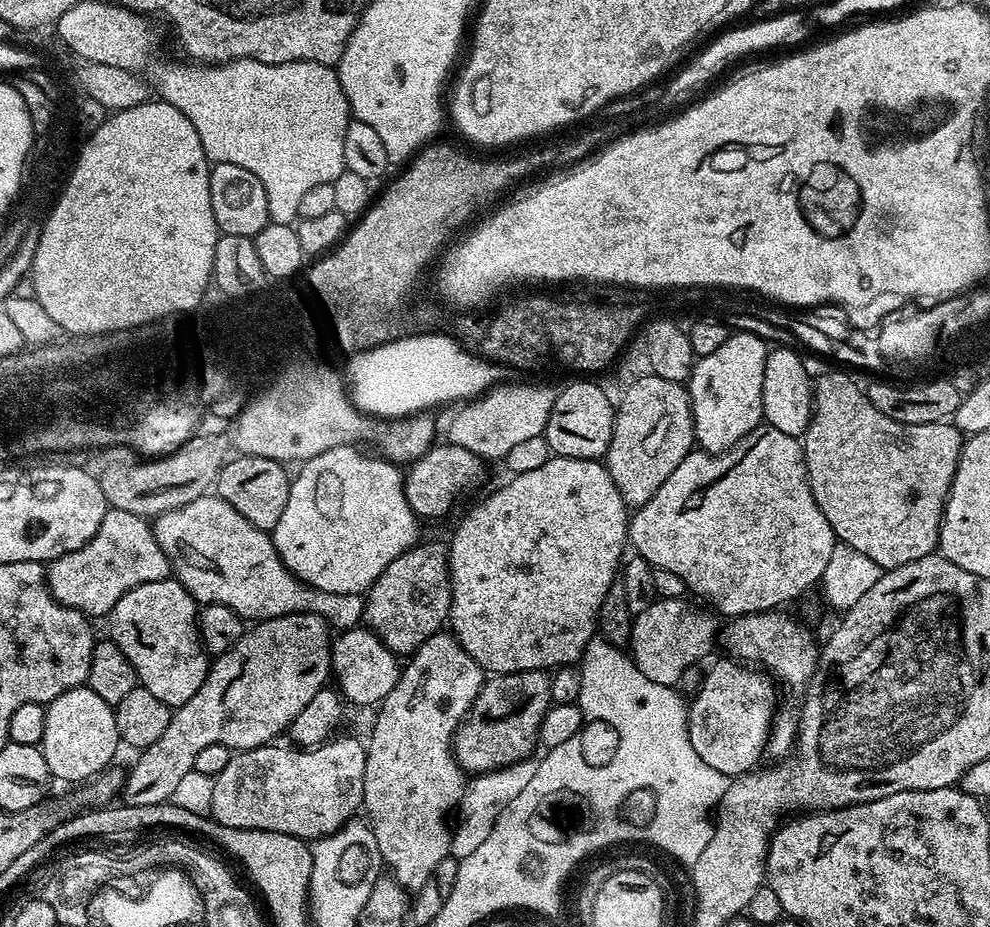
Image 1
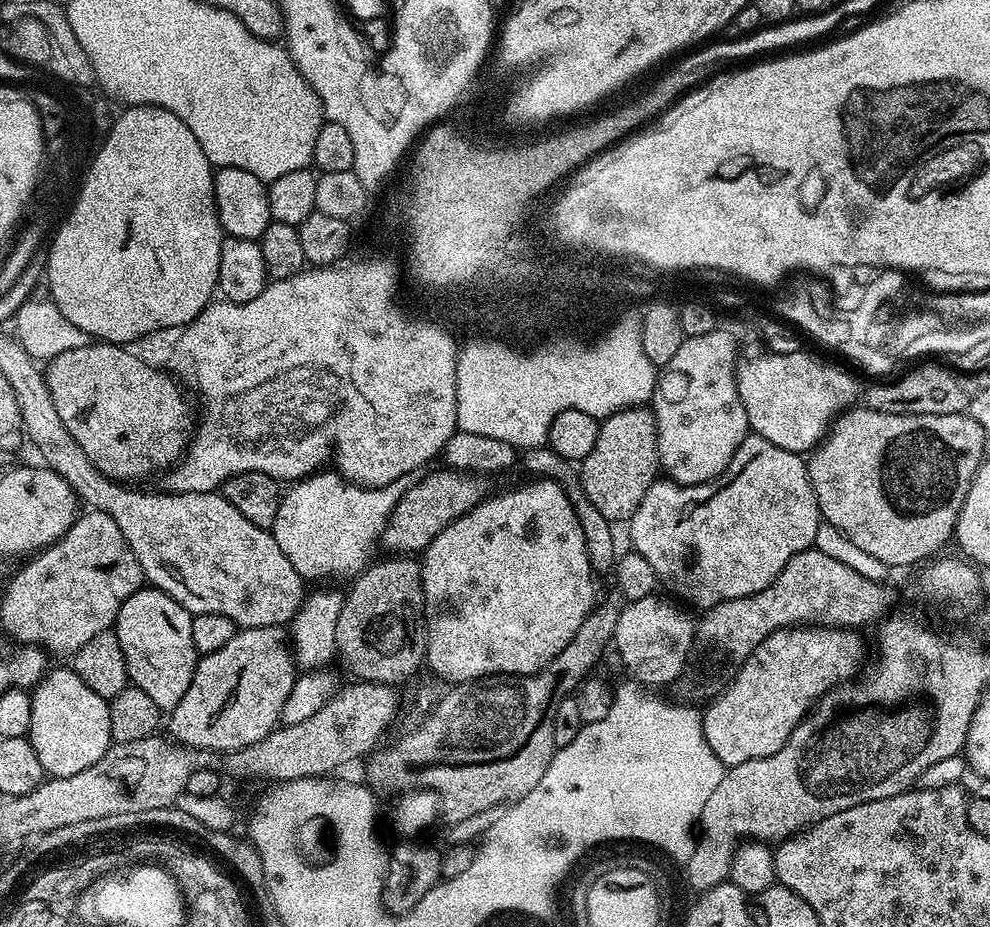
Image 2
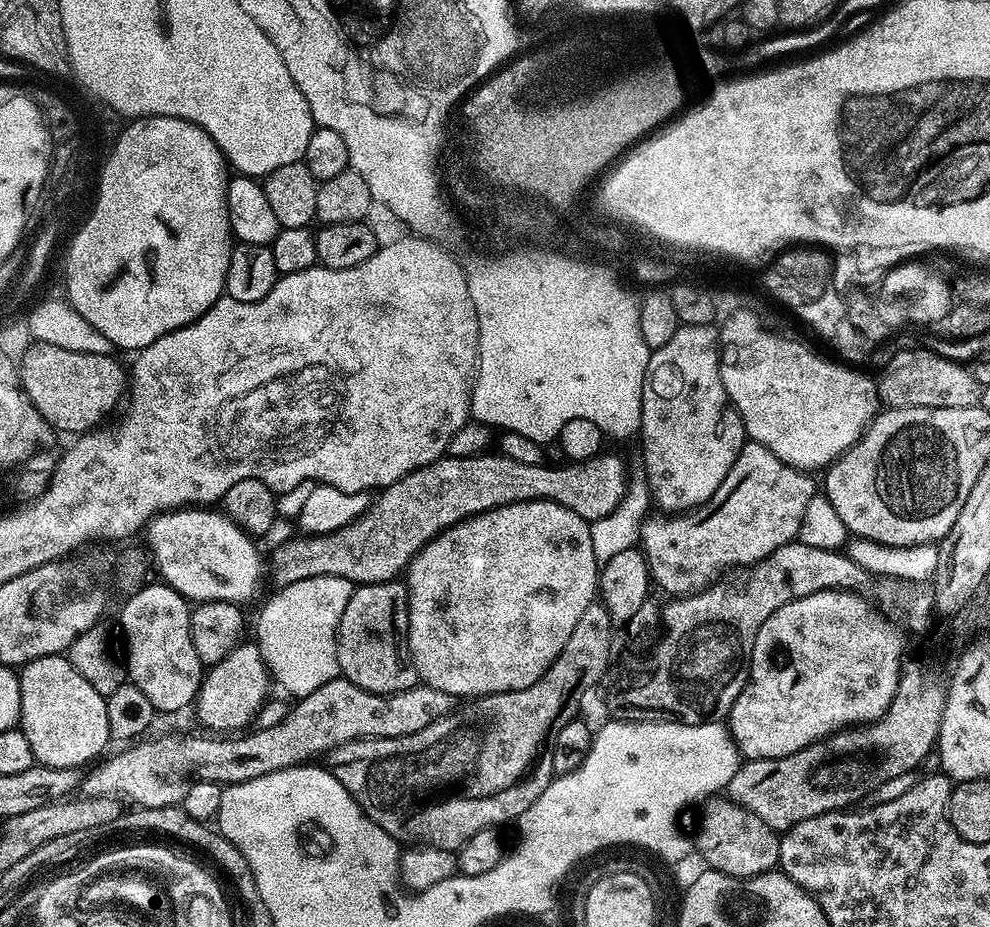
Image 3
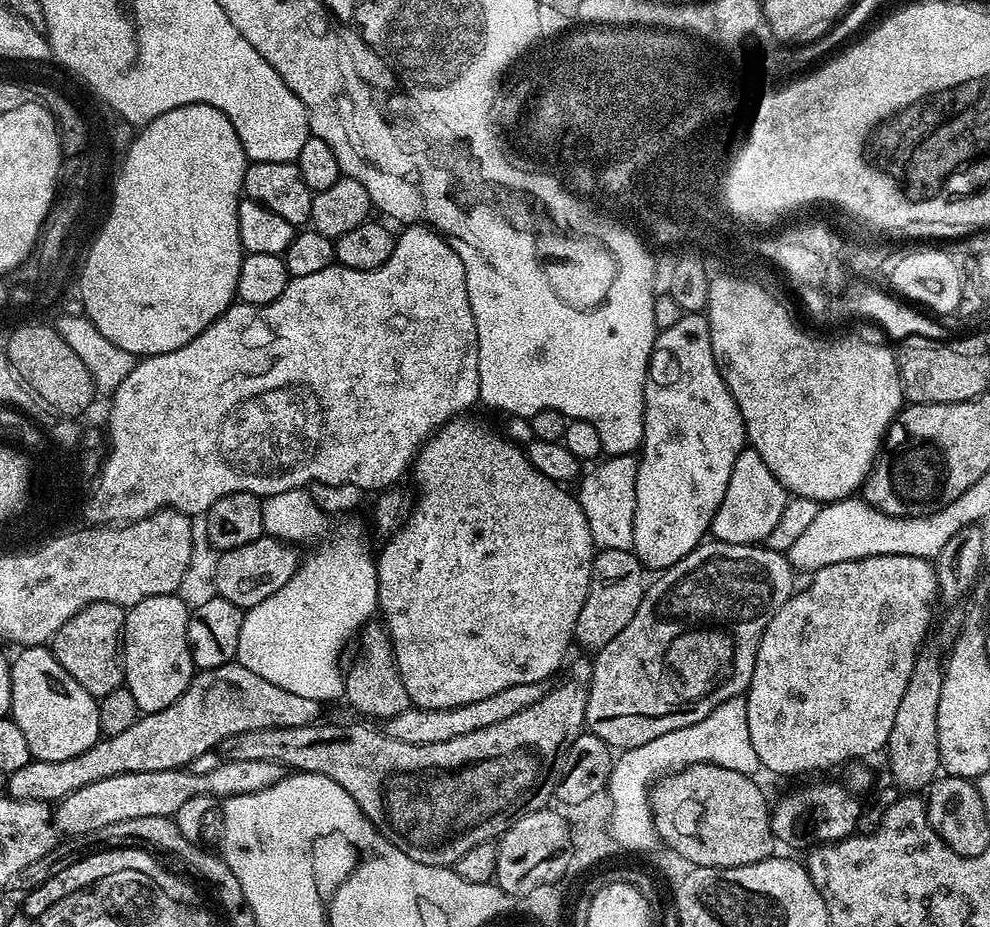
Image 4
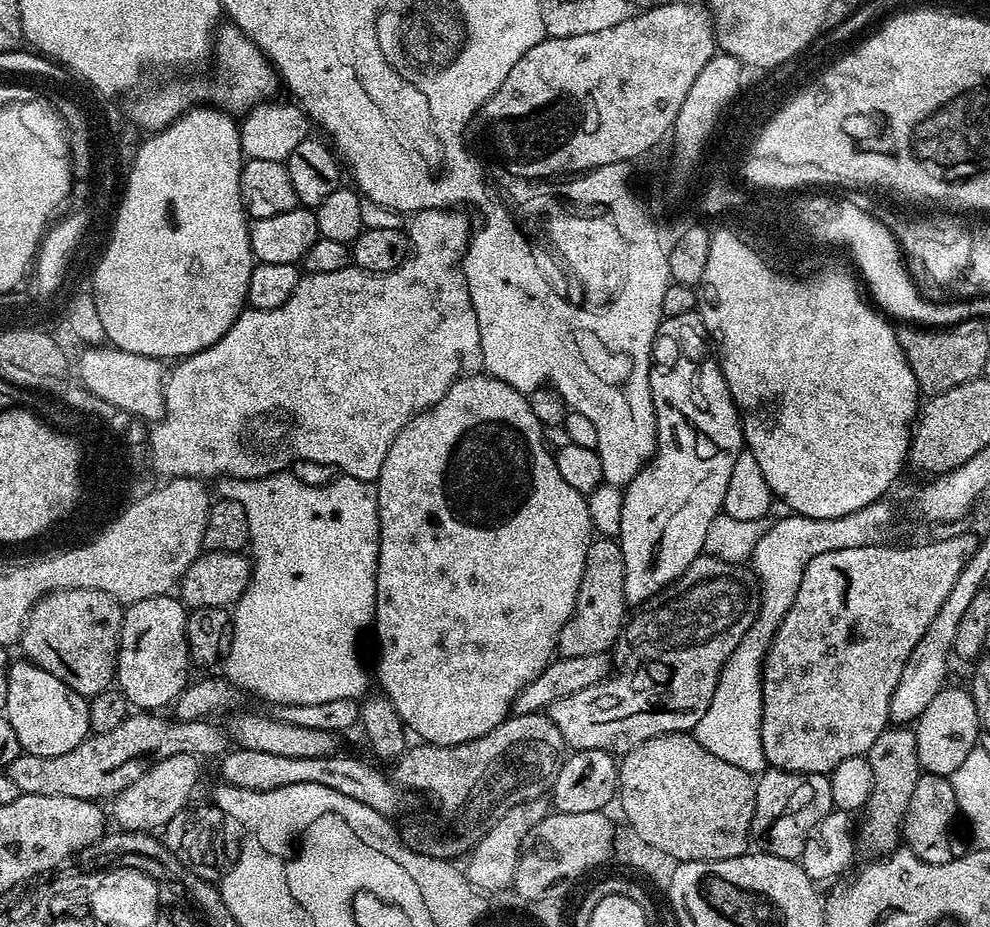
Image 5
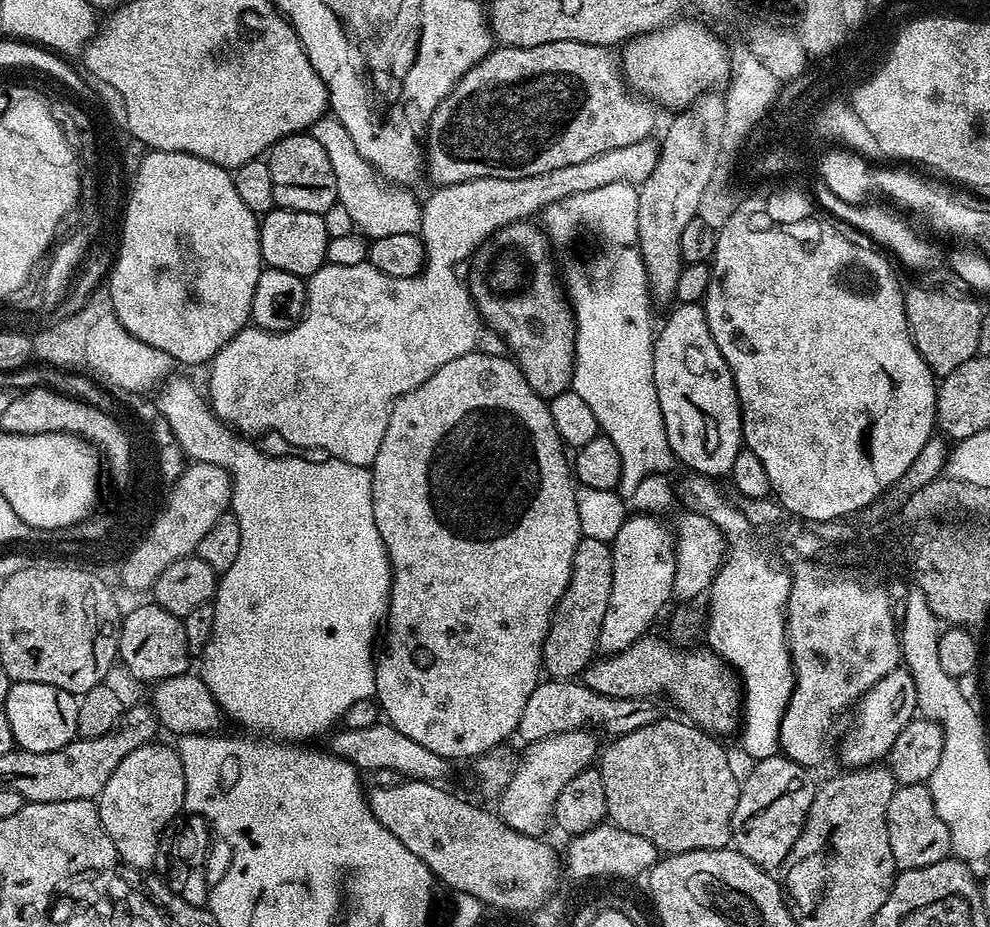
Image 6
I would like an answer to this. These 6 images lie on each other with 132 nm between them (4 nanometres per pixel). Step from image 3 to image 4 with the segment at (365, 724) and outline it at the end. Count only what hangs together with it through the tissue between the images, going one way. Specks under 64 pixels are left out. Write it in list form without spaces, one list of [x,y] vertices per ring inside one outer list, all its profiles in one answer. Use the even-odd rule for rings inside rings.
[[[543,683],[523,684],[506,686],[506,690],[498,690],[498,694],[490,694],[490,698],[478,698],[478,702],[470,702],[466,706],[454,706],[442,710],[411,706],[386,721],[386,735],[398,742],[406,742],[410,746],[430,746],[430,742],[450,742],[450,738],[462,738],[462,734],[474,734],[474,730],[486,730],[486,726],[494,726],[518,714],[518,710],[534,706],[534,702],[544,697],[545,691]]]

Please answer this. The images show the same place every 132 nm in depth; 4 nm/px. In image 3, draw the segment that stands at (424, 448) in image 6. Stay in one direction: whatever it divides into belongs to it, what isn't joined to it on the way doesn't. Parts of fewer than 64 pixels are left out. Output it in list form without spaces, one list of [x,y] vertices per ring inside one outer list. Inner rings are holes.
[[[527,500],[514,502],[494,510],[486,510],[477,516],[459,520],[444,532],[439,532],[416,557],[409,562],[406,569],[406,587],[408,595],[408,652],[413,668],[419,676],[420,684],[428,684],[434,690],[442,690],[457,698],[479,698],[493,696],[499,692],[517,692],[534,686],[546,670],[562,654],[562,646],[570,639],[578,618],[582,618],[586,606],[594,603],[598,596],[598,563],[594,556],[591,541],[591,523],[578,518],[574,510],[558,506],[553,500]]]

